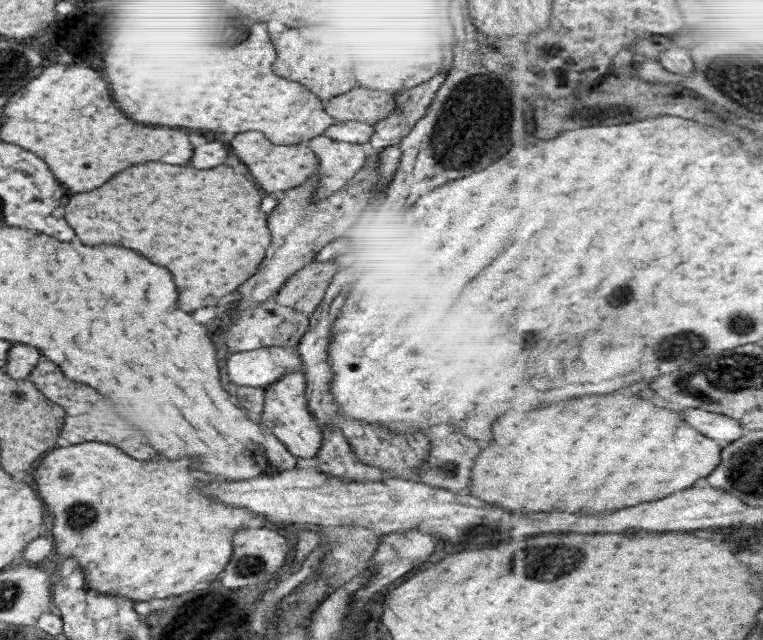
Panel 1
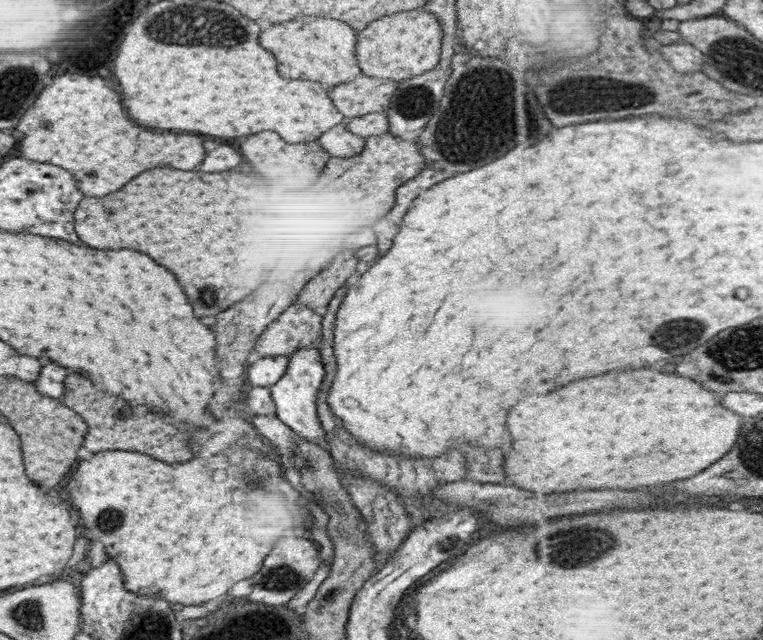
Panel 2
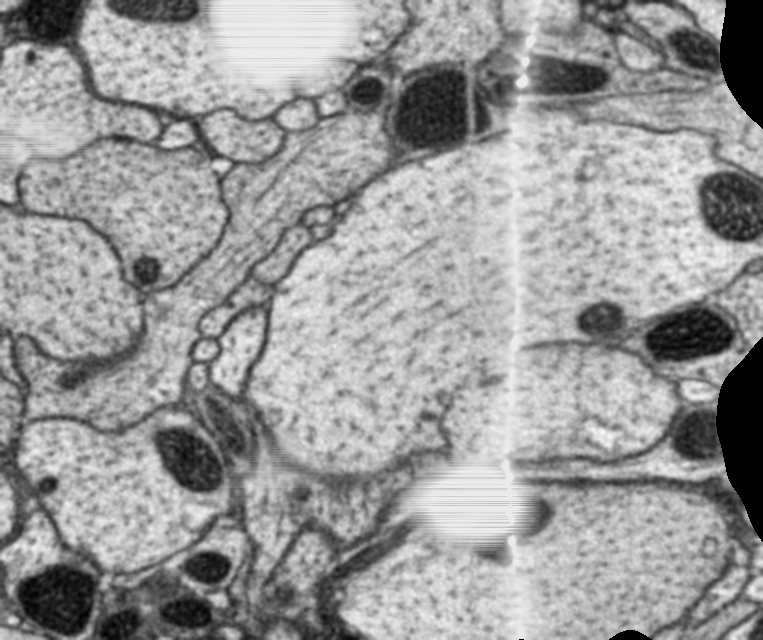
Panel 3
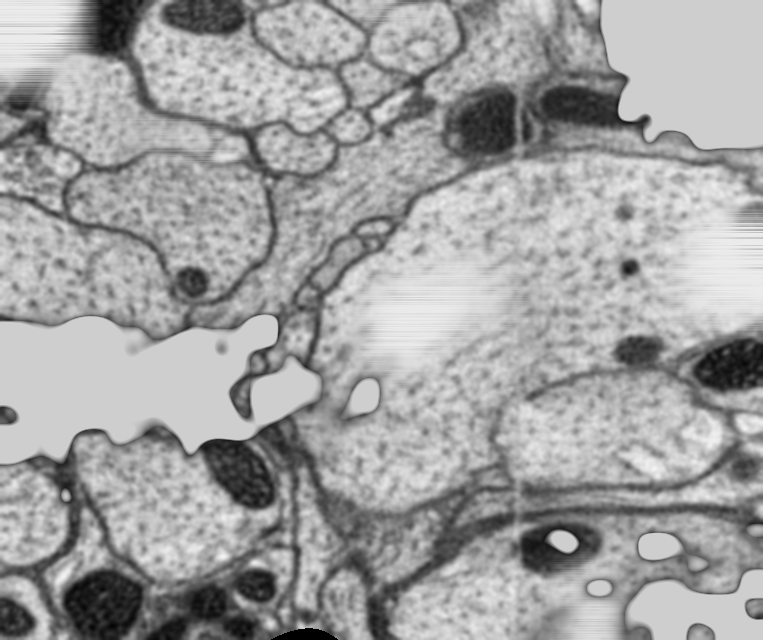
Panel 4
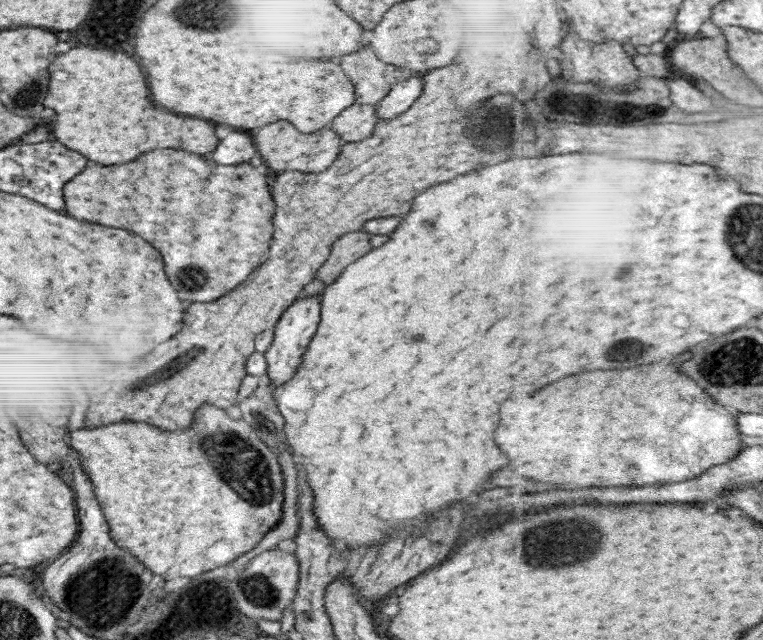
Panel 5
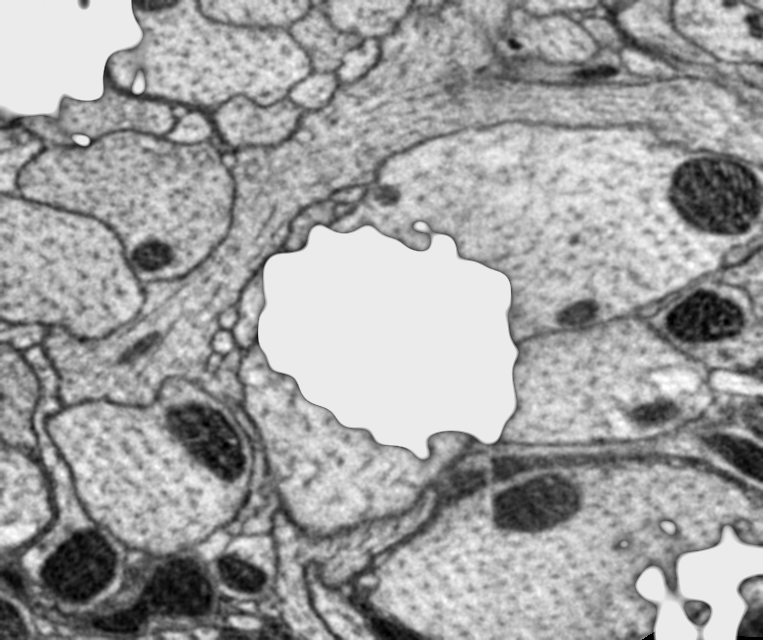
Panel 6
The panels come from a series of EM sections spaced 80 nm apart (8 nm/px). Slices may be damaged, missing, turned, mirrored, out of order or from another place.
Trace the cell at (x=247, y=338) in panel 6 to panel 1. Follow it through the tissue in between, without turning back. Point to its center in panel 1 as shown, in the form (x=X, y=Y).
(x=285, y=414)

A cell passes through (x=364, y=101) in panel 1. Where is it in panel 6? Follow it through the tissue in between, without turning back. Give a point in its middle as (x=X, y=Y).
(x=325, y=46)

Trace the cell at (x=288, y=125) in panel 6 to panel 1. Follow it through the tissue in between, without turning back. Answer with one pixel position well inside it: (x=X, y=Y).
(x=275, y=168)

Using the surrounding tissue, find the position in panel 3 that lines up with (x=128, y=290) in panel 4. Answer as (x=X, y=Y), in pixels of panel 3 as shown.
(x=80, y=275)

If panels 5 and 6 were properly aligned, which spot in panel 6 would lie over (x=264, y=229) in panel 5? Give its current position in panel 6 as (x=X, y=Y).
(x=222, y=207)

